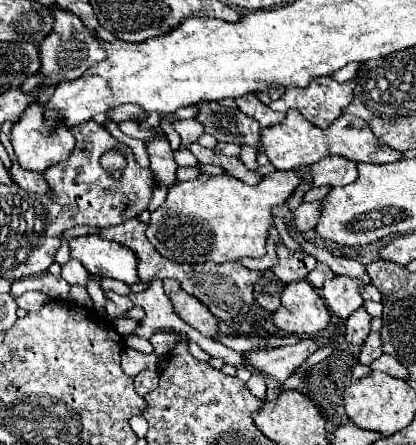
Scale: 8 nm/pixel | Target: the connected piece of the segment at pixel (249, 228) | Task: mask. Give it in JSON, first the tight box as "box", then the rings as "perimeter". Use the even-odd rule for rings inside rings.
{"box":[145,170,301,262],"perimeter":[[[293,170],[273,172],[261,184],[249,186],[229,174],[201,174],[191,182],[169,186],[165,202],[151,214],[145,232],[153,248],[175,262],[231,262],[239,258],[261,258],[265,254],[267,230],[273,224],[271,206],[285,204],[291,192],[301,184],[301,176]]]}

